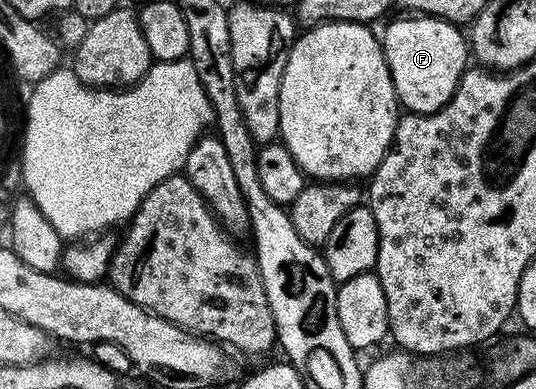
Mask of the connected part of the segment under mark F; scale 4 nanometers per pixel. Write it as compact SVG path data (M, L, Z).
M404 16L396 18L382 33L384 59L390 68L390 76L394 80L396 97L405 111L413 114L433 114L441 110L454 96L460 87L460 77L470 66L470 42L459 25L448 22L445 18L429 18L427 16Z

